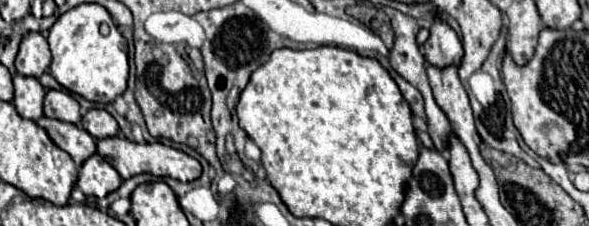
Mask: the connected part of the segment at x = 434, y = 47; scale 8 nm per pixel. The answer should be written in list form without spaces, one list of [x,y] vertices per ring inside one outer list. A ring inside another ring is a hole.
[[[442,19],[434,21],[430,27],[430,39],[424,43],[426,61],[438,69],[446,69],[450,65],[460,67],[462,51],[464,49],[456,31]]]

